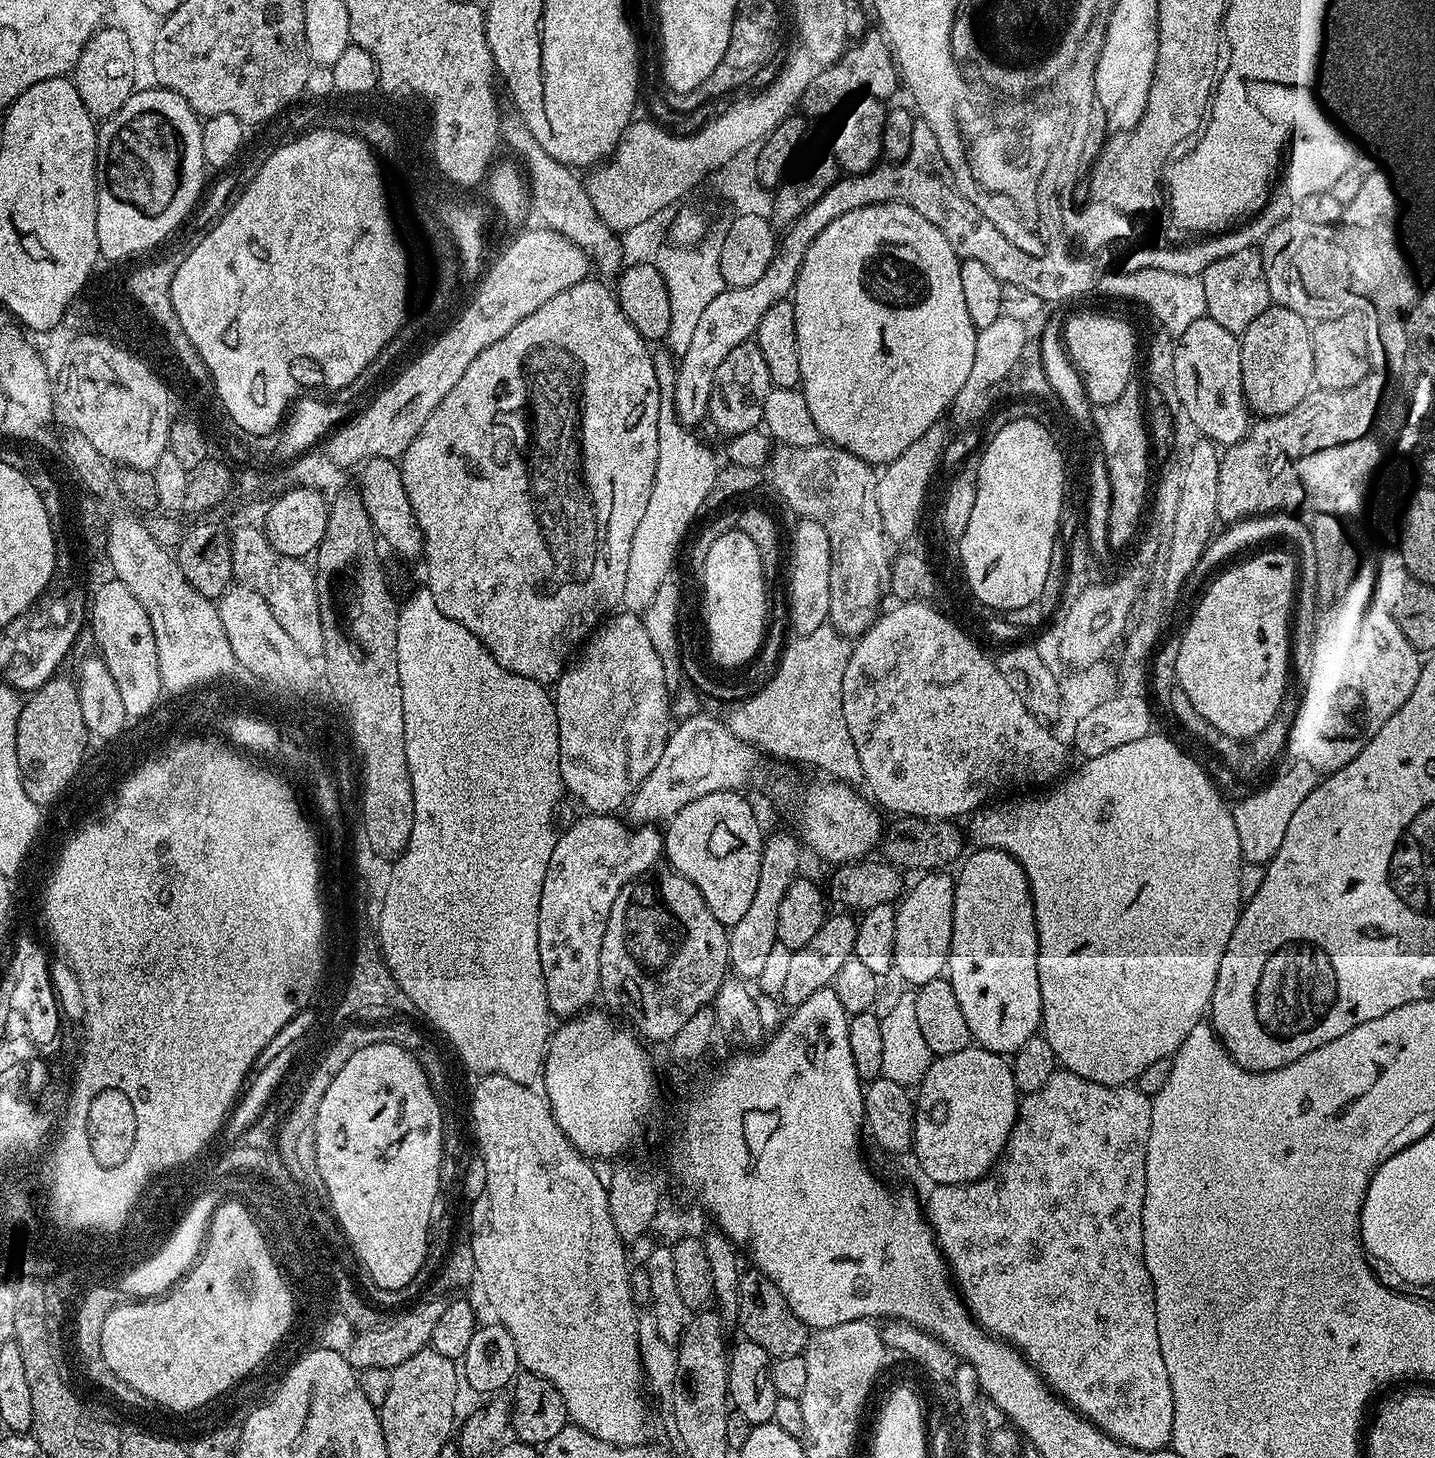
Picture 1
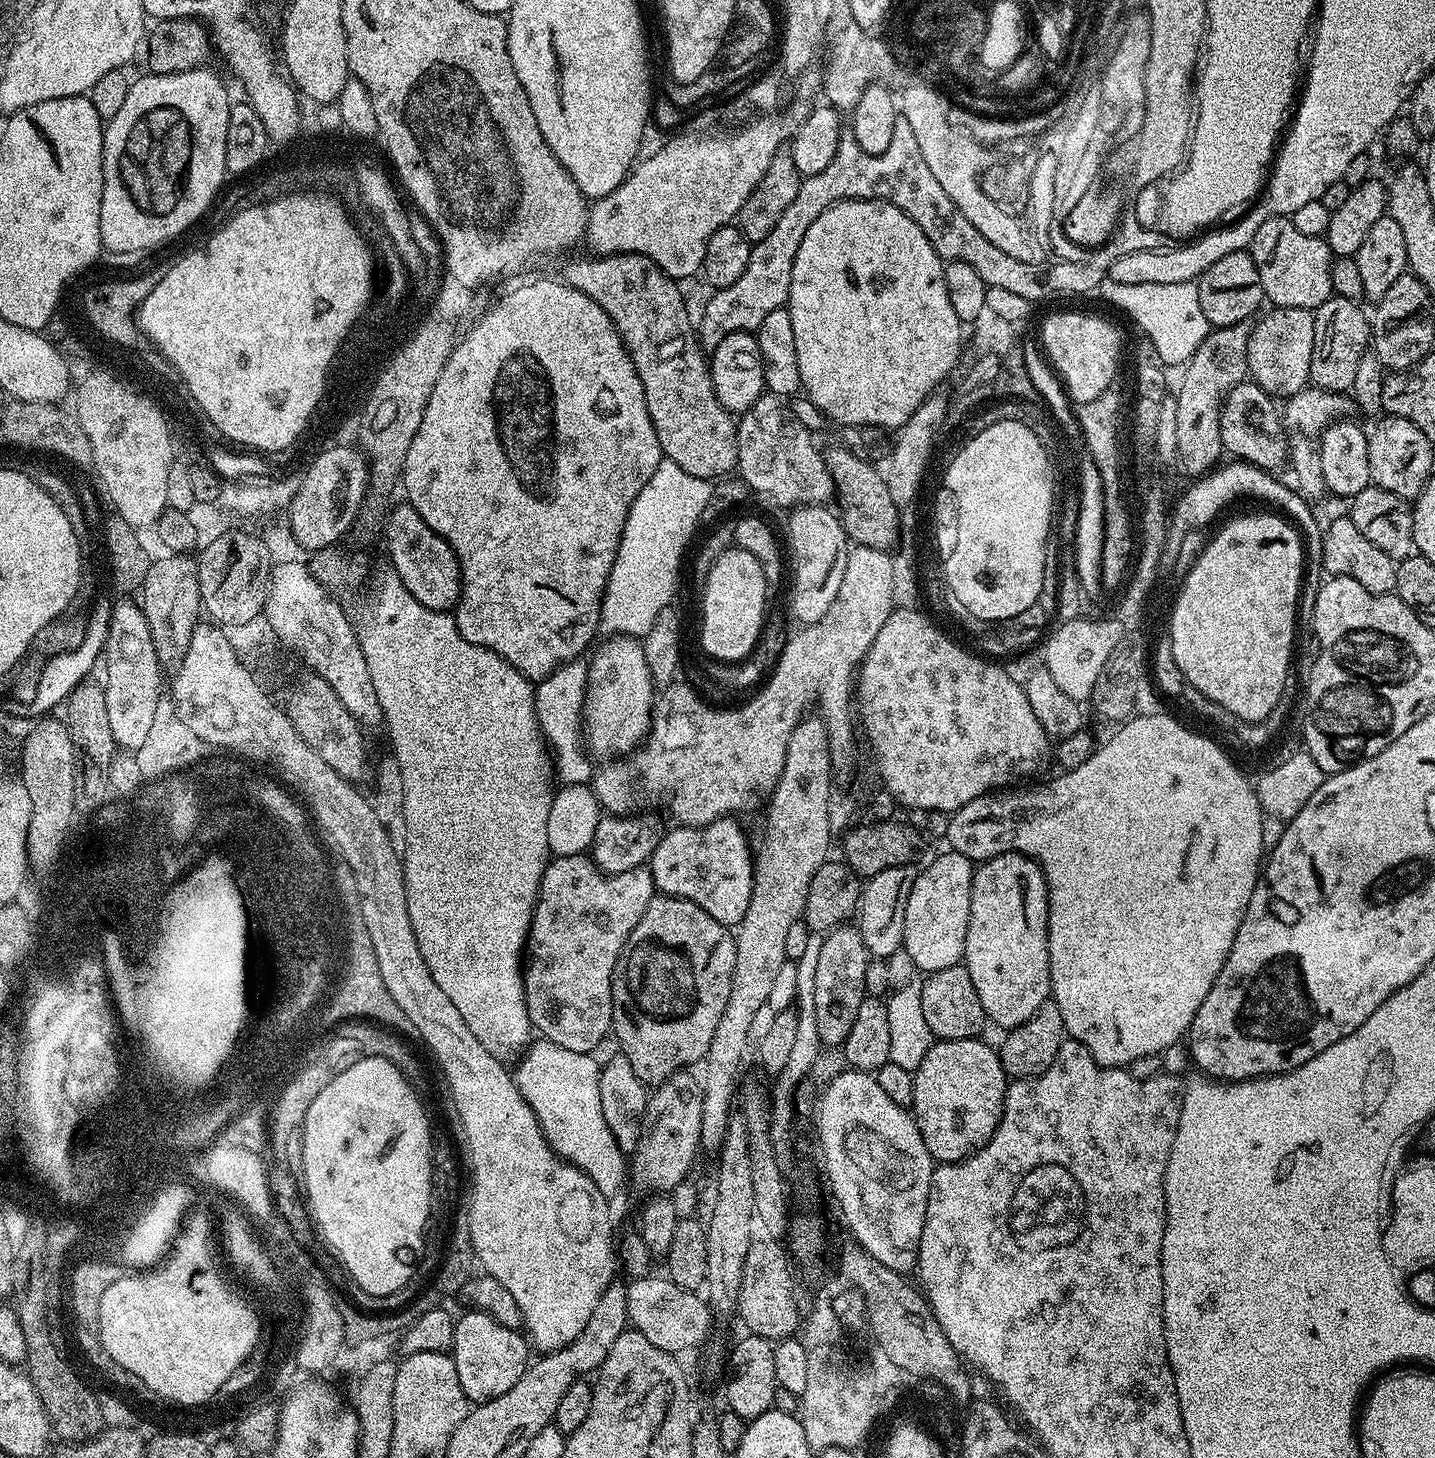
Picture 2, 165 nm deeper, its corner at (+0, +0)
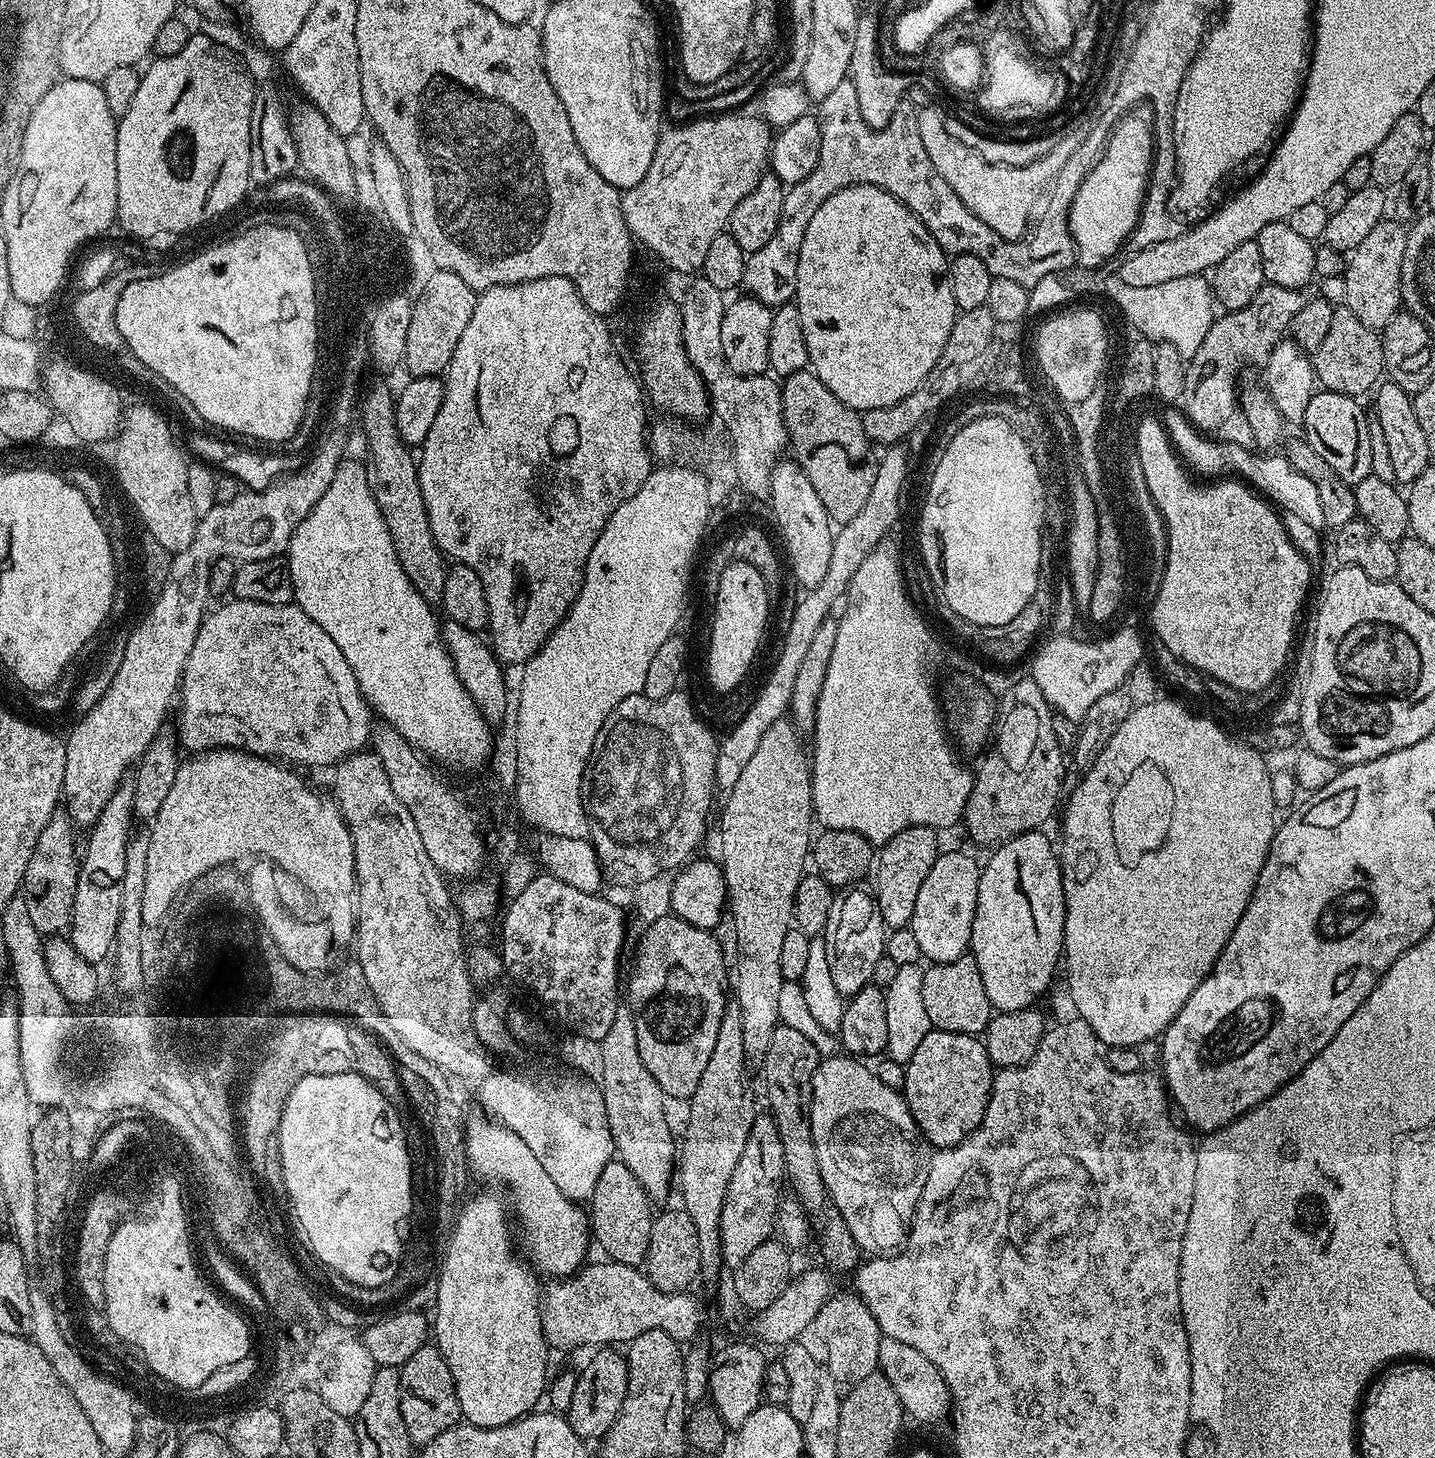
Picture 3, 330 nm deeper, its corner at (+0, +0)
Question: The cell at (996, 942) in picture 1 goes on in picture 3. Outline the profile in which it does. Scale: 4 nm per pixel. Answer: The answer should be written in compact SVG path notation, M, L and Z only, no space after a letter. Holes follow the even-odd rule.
M1044 830L1023 832L995 849L988 861L983 861L978 882L978 902L972 927L970 954L978 962L986 998L990 998L997 1013L1031 1008L1036 999L1052 984L1052 975L1064 951L1064 883L1060 873L1060 857Z

